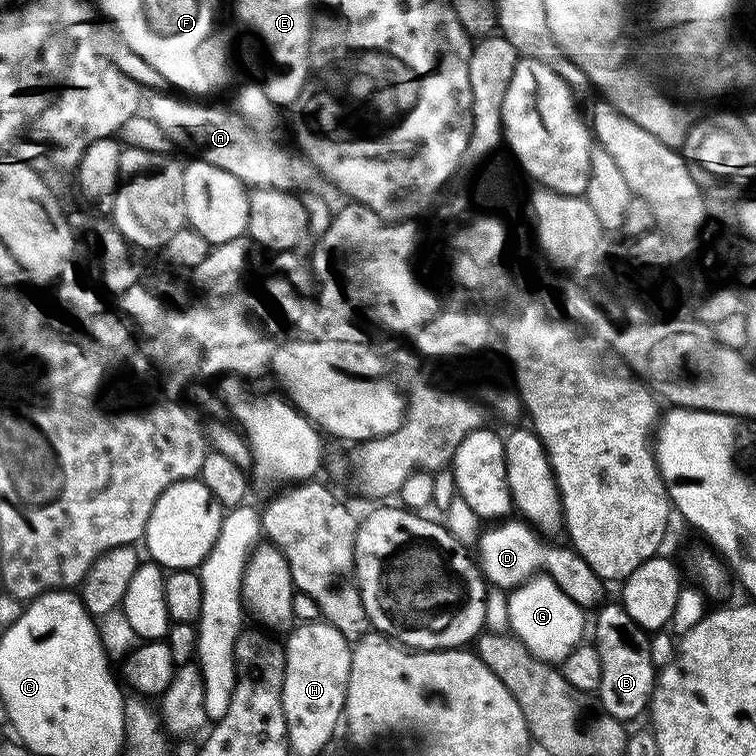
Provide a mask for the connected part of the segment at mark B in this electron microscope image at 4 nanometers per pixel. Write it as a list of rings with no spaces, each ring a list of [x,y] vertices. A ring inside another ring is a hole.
[[[605,603],[596,613],[594,637],[592,643],[598,650],[602,665],[602,682],[598,699],[605,713],[621,722],[629,722],[635,716],[645,715],[652,698],[652,689],[656,686],[658,664],[652,661],[649,637],[635,630],[632,620],[619,603]]]

